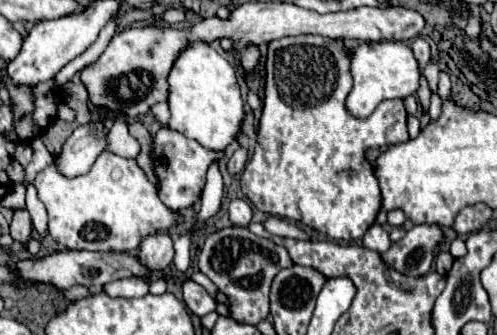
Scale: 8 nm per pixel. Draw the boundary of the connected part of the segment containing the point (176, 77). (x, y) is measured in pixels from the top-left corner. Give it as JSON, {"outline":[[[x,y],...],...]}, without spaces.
{"outline":[[[188,42],[168,74],[168,86],[168,106],[172,112],[168,128],[214,150],[224,150],[238,136],[244,118],[238,78],[230,62],[212,44]]]}

